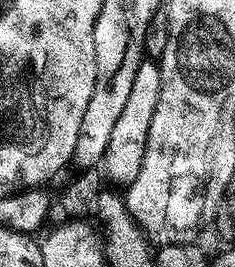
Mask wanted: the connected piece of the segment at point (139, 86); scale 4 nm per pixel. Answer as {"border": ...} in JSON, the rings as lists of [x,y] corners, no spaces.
{"border":[[[145,59],[134,75],[134,84],[127,102],[114,122],[110,143],[106,143],[106,151],[102,162],[102,173],[116,185],[127,187],[138,179],[138,171],[142,171],[142,159],[146,155],[146,139],[150,135],[150,119],[154,119],[154,107],[158,107],[158,95],[162,91],[160,67],[155,60]]]}

